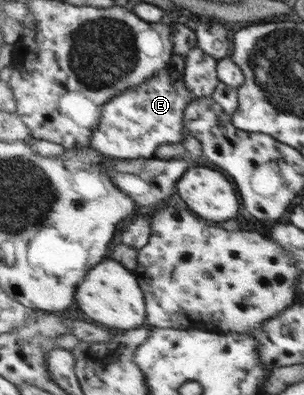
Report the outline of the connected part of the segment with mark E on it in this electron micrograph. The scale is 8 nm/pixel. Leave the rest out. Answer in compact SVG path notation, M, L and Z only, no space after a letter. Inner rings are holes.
M171 64L143 85L128 89L104 106L91 146L112 159L151 159L162 144L184 144L184 118L188 106L196 99L188 90L182 71Z

